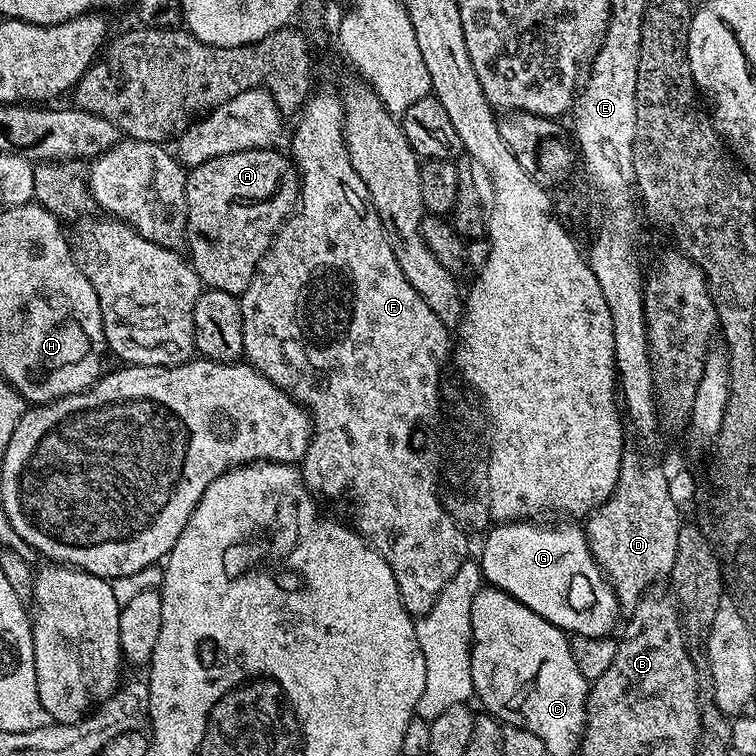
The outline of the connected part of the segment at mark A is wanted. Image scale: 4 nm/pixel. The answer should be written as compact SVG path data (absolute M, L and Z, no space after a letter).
M255 148L203 160L186 176L187 259L205 289L217 288L239 297L248 289L260 260L271 246L284 221L296 210L300 199L300 173L293 161L276 148Z

